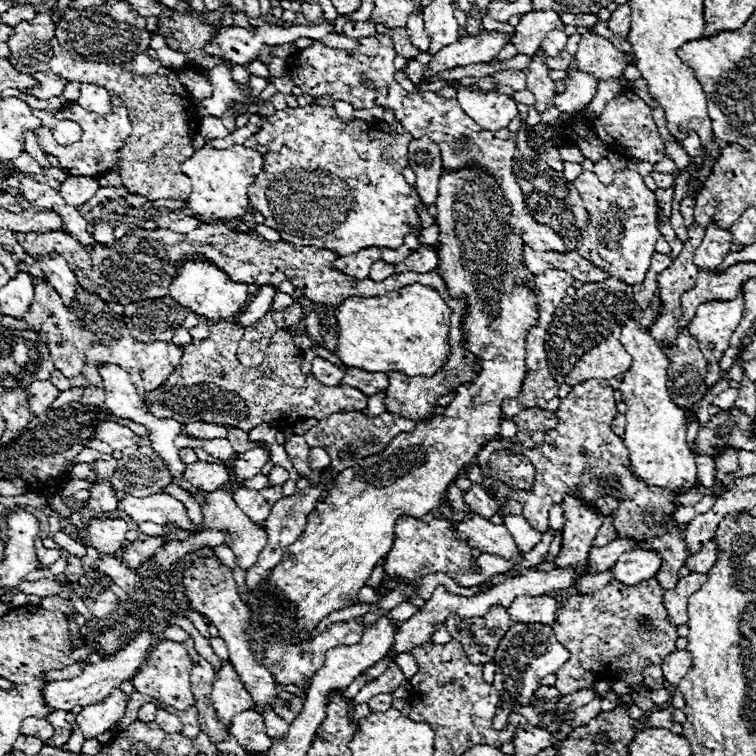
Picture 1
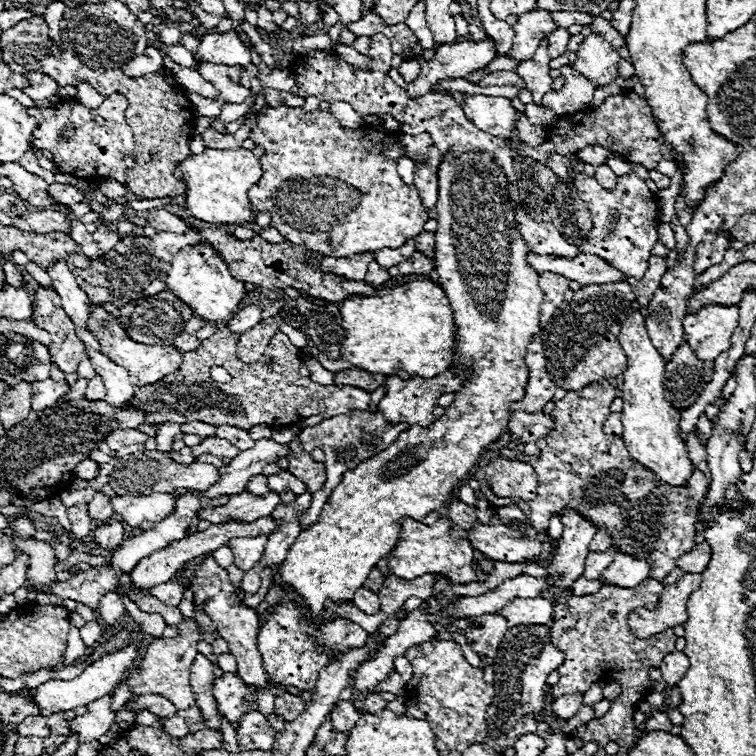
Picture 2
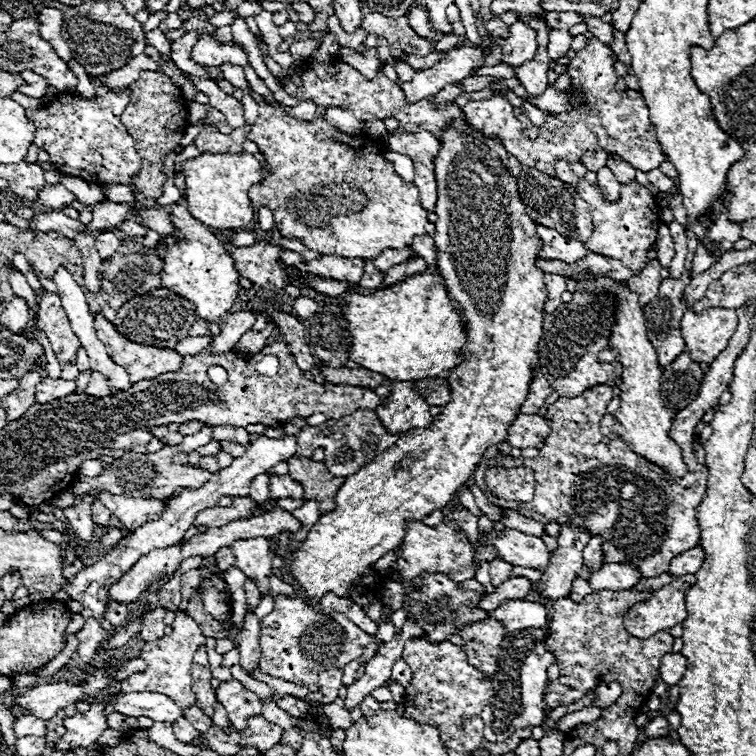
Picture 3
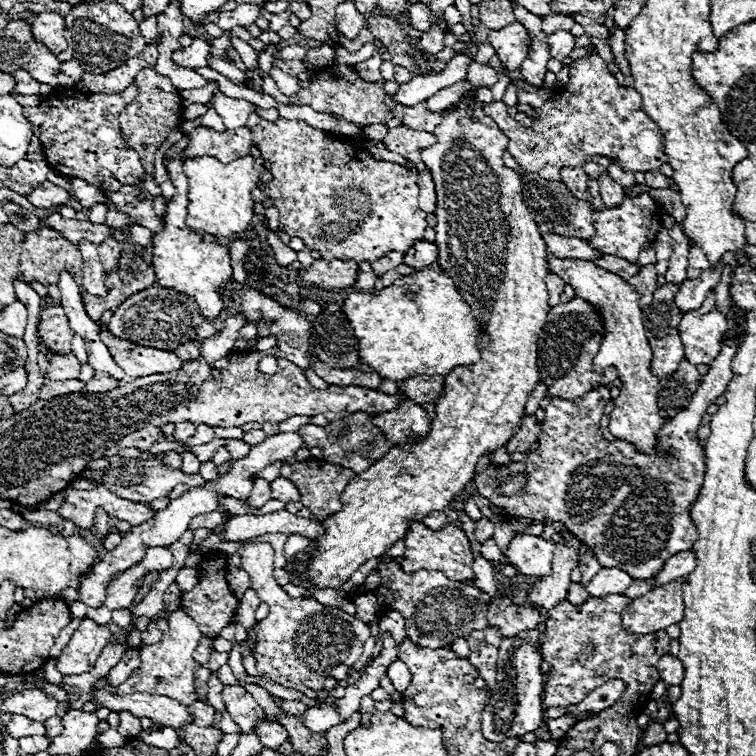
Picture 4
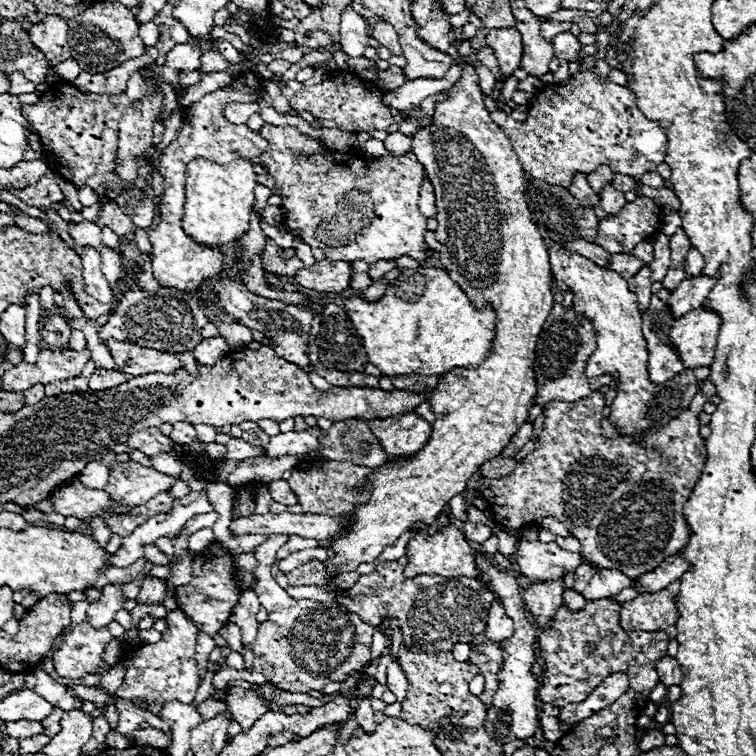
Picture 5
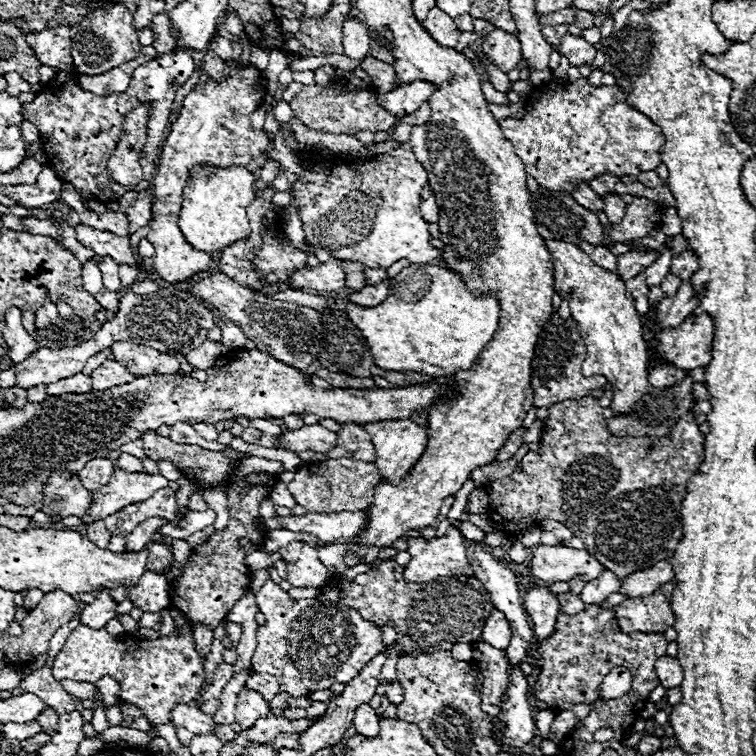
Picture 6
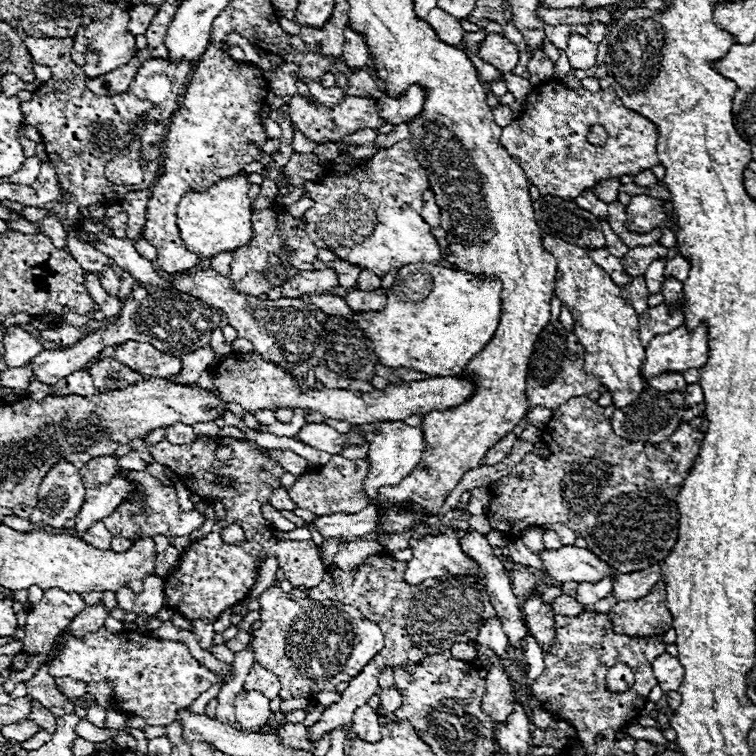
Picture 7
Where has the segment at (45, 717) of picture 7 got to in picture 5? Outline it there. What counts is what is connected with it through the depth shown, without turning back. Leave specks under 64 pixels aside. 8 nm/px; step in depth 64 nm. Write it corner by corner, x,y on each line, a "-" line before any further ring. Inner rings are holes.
56,707
54,708
52,716
48,716
48,718
42,722
45,729
44,734
52,738
52,736
56,736
56,734
60,732
60,719
63,713
64,711
62,709

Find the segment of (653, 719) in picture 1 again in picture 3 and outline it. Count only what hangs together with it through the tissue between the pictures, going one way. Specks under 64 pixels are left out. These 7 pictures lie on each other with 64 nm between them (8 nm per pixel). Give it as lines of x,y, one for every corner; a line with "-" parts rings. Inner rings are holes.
656,716
652,720
648,720
648,724
644,726
644,736
646,738
656,738
656,736
668,736
670,726
666,716

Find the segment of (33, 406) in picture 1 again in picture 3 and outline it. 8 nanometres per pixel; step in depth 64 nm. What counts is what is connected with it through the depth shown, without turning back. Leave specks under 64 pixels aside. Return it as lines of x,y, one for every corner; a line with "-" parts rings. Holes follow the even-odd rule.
44,378
40,384
36,384
36,404
48,404
56,398
62,398
74,392
76,392
76,384
70,380

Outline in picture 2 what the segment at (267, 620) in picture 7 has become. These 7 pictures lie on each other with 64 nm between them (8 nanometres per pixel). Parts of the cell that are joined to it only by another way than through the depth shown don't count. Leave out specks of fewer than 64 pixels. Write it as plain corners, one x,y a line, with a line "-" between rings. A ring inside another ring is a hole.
248,536
248,538
232,538
228,540
228,546
234,552
234,564
246,572
250,570
262,556
264,552
264,544
266,544
266,536
-
290,602
284,606
278,606
276,612
268,618
268,622
262,624
258,634
258,650
262,654
262,664
268,672
268,676
284,686
296,686
302,690
310,690
316,686
316,674
328,660
332,660
332,652
340,648
356,648
366,644
366,630
362,630
356,622
338,618
326,626
320,626
320,622
308,620
300,608

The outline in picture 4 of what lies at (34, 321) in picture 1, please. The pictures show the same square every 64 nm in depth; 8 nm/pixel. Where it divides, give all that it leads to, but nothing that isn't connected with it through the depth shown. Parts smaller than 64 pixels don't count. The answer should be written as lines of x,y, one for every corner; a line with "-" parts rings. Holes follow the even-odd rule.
54,298
46,300
40,312
40,324
38,324
38,334
42,336
44,344
54,352
54,354
72,354
72,330
68,326
68,318
62,310
62,304
-
100,324
100,340
108,344
108,350
116,360
116,364
120,364
120,368
124,368
124,372
132,380
140,376
150,376
150,374
168,374
182,368
182,360
174,352
146,348
130,340
116,338
108,332
104,324

